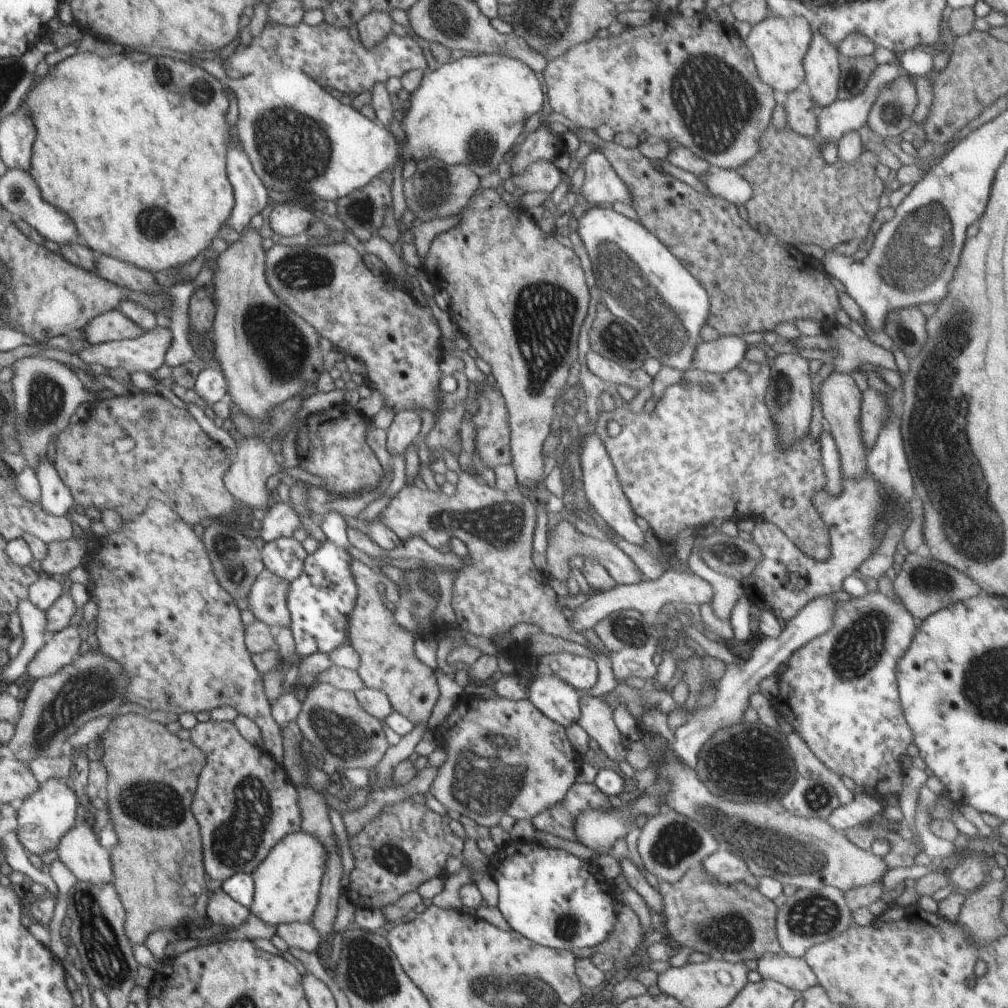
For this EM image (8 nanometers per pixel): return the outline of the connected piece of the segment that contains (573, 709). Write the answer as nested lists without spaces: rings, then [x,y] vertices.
[[[537,673],[539,674],[538,679],[526,685],[530,687],[529,701],[550,720],[556,721],[564,728],[572,726],[574,722],[577,723],[581,715],[579,692],[572,685],[560,680],[558,677]]]

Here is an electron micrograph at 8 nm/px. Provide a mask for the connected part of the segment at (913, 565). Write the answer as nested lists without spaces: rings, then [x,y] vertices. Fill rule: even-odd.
[[[910,553],[905,557],[901,568],[900,574],[893,581],[894,592],[900,598],[904,608],[918,623],[940,609],[949,607],[955,602],[972,598],[982,592],[981,588],[964,573],[934,557]]]

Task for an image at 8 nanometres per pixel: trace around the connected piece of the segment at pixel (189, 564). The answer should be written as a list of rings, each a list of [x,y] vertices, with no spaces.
[[[149,501],[145,510],[141,515],[135,517],[133,521],[124,521],[120,531],[110,533],[108,530],[108,544],[101,544],[100,548],[94,553],[90,553],[92,562],[88,569],[89,583],[86,586],[90,598],[95,597],[97,600],[98,619],[97,630],[92,638],[94,646],[97,647],[110,658],[113,658],[127,672],[127,690],[123,692],[123,697],[127,698],[127,702],[133,702],[148,709],[168,710],[178,715],[184,712],[218,711],[230,709],[247,716],[256,723],[261,730],[259,738],[262,739],[262,749],[266,751],[276,762],[283,762],[282,735],[279,724],[274,720],[271,713],[271,706],[263,689],[263,676],[256,670],[252,662],[252,654],[245,645],[245,628],[240,619],[240,609],[238,609],[235,600],[218,584],[213,568],[208,558],[208,553],[204,548],[202,539],[198,538],[194,533],[193,527],[189,527],[168,505],[160,501]]]

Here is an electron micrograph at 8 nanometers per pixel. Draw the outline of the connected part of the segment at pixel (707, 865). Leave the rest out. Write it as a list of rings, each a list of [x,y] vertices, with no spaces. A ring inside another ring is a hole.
[[[723,849],[713,852],[700,865],[706,870],[707,877],[715,878],[715,881],[723,882],[723,885],[744,882],[744,873],[749,869],[742,859]]]

